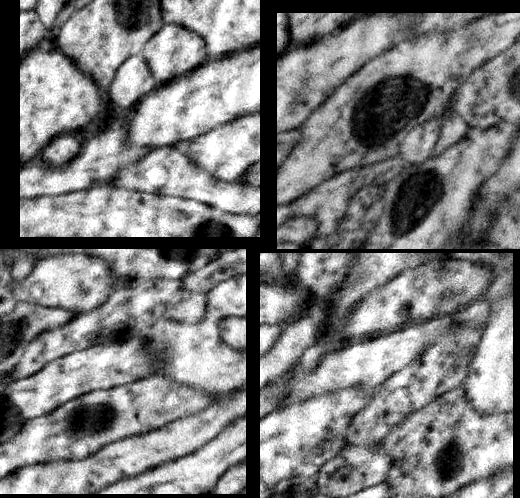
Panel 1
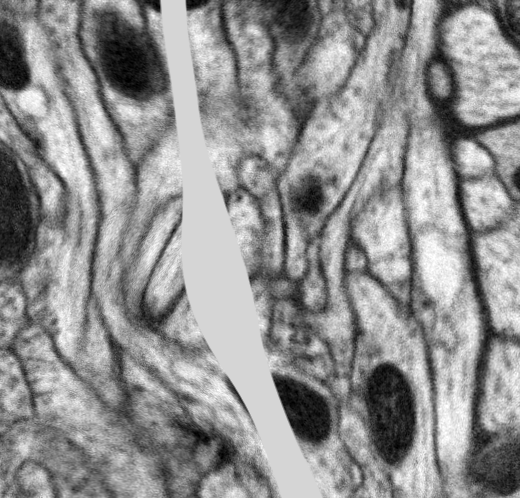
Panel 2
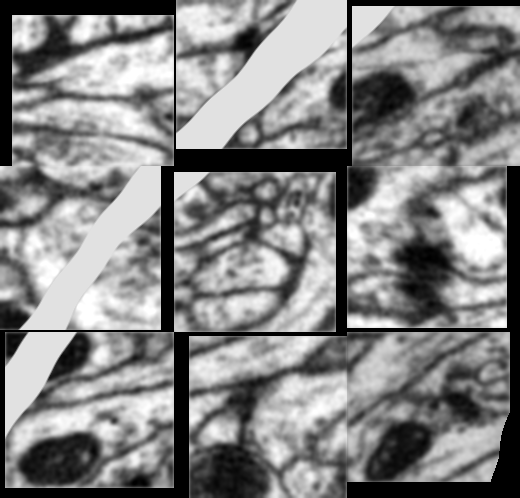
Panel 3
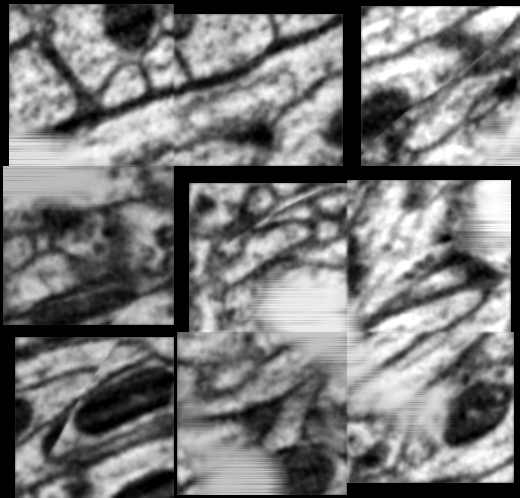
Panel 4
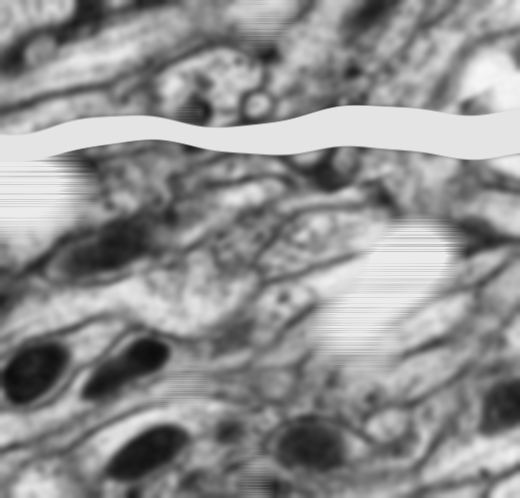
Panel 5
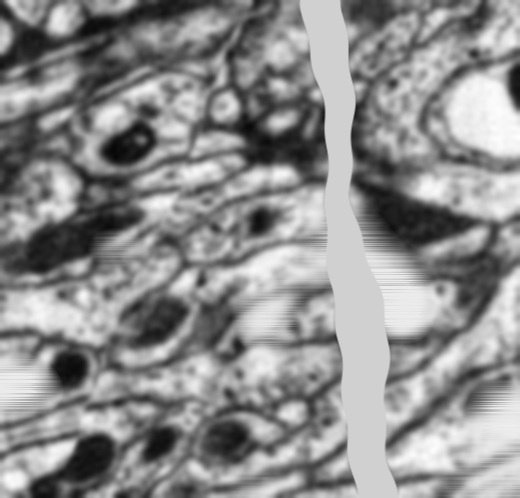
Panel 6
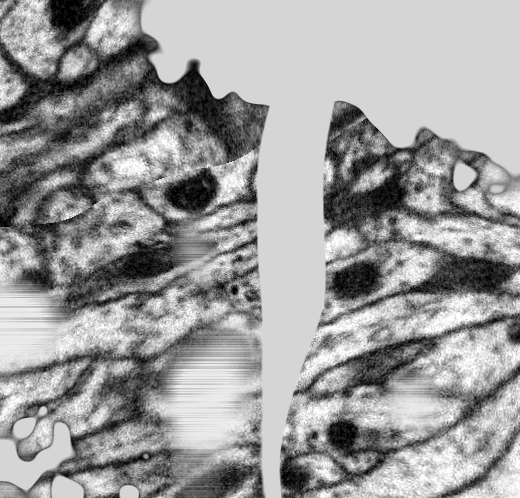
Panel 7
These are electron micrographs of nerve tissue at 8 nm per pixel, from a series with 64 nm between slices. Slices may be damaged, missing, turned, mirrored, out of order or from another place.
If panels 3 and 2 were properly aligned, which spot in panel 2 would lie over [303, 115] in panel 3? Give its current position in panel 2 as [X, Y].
[368, 335]

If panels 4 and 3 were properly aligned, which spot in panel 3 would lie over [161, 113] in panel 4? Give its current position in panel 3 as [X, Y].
[126, 56]

